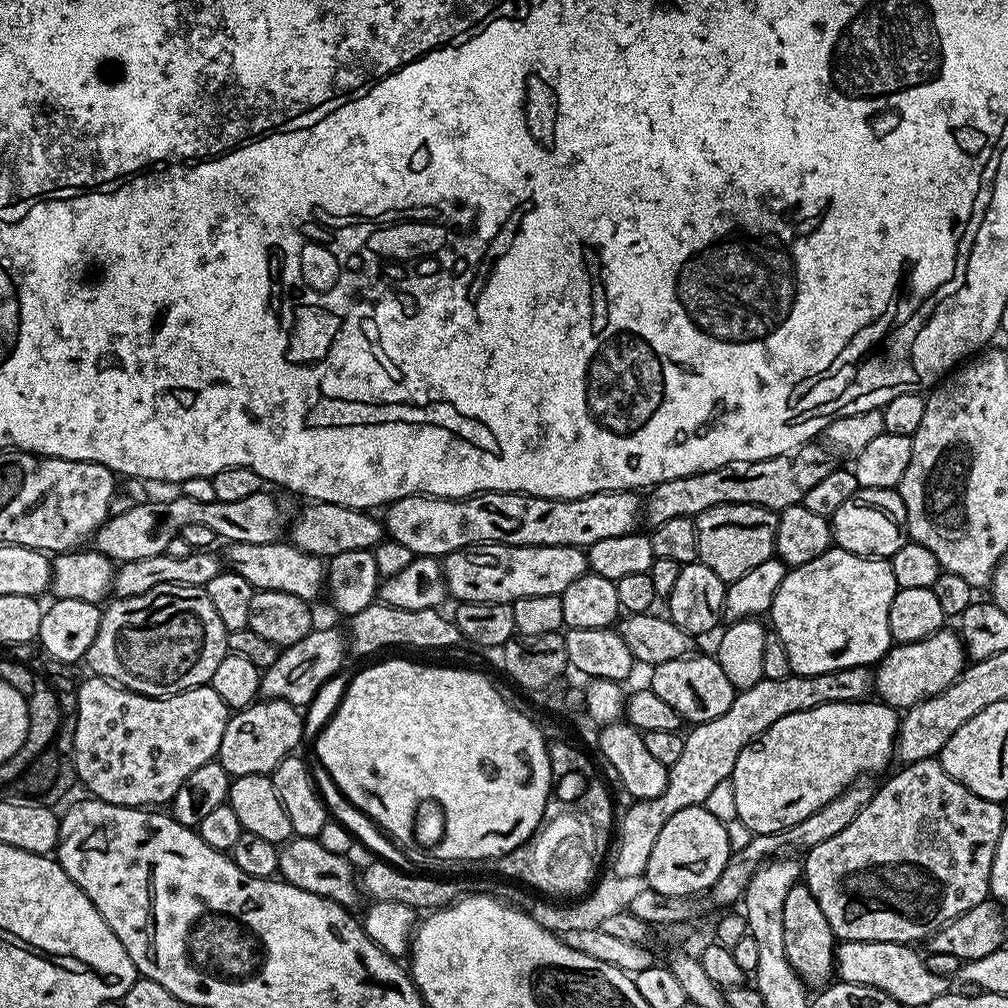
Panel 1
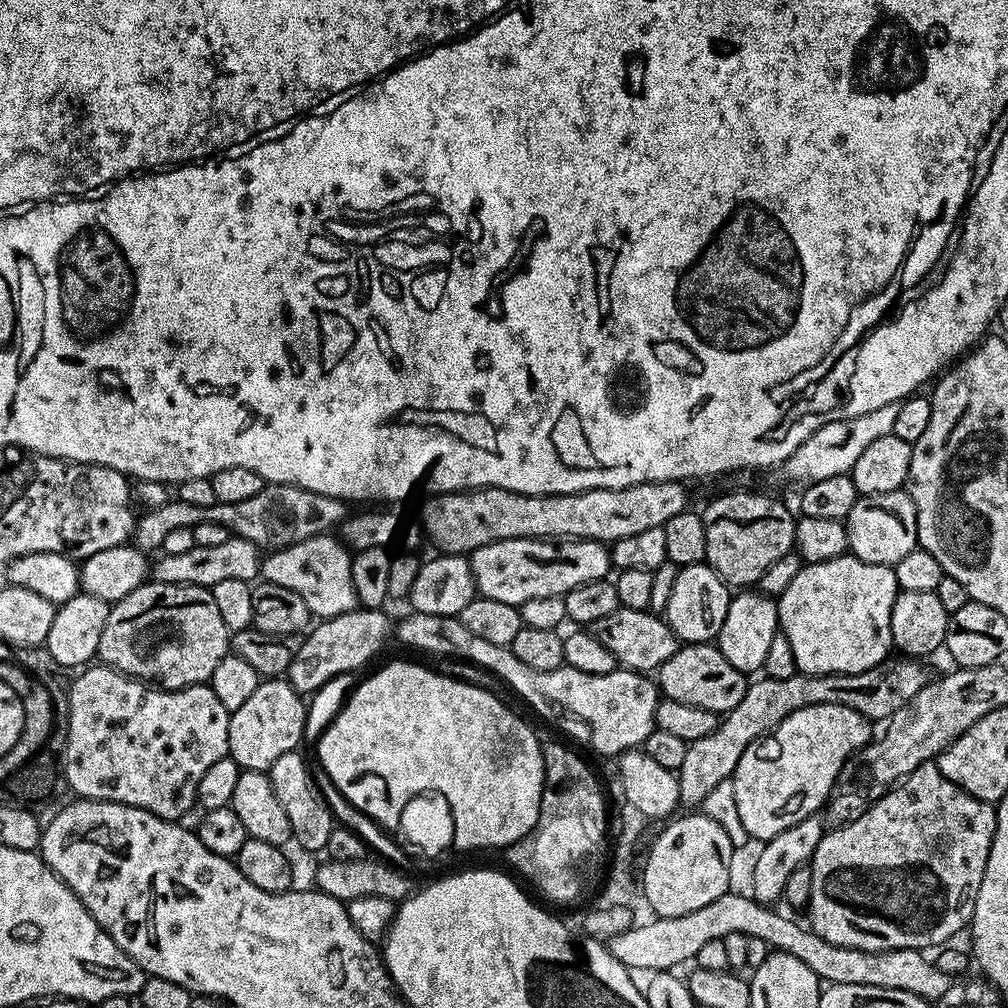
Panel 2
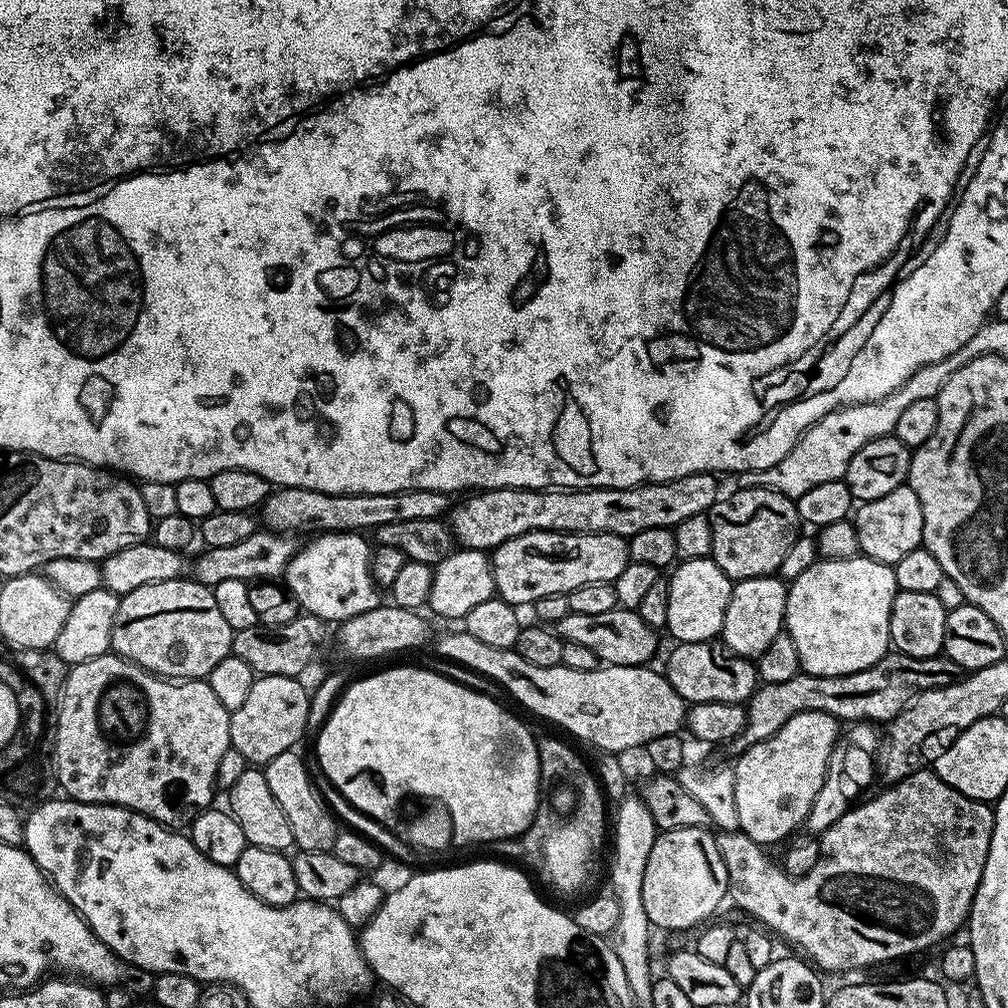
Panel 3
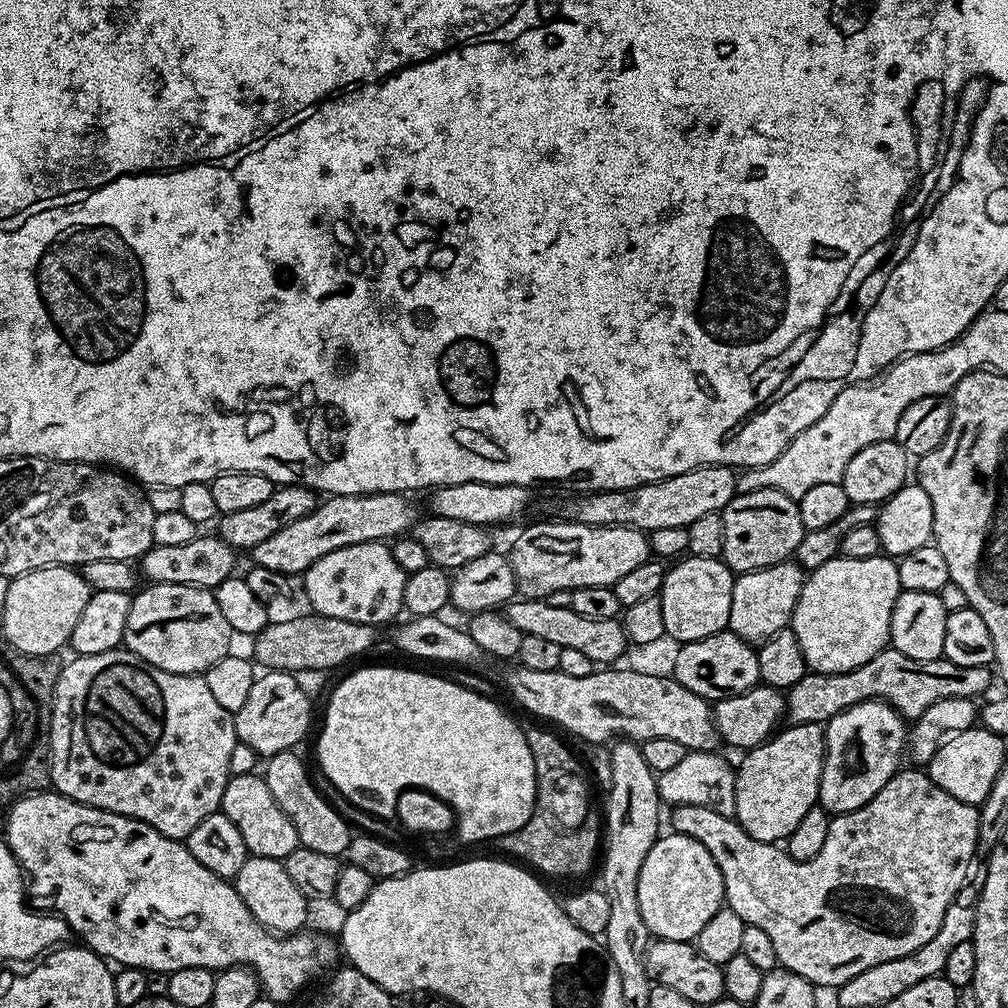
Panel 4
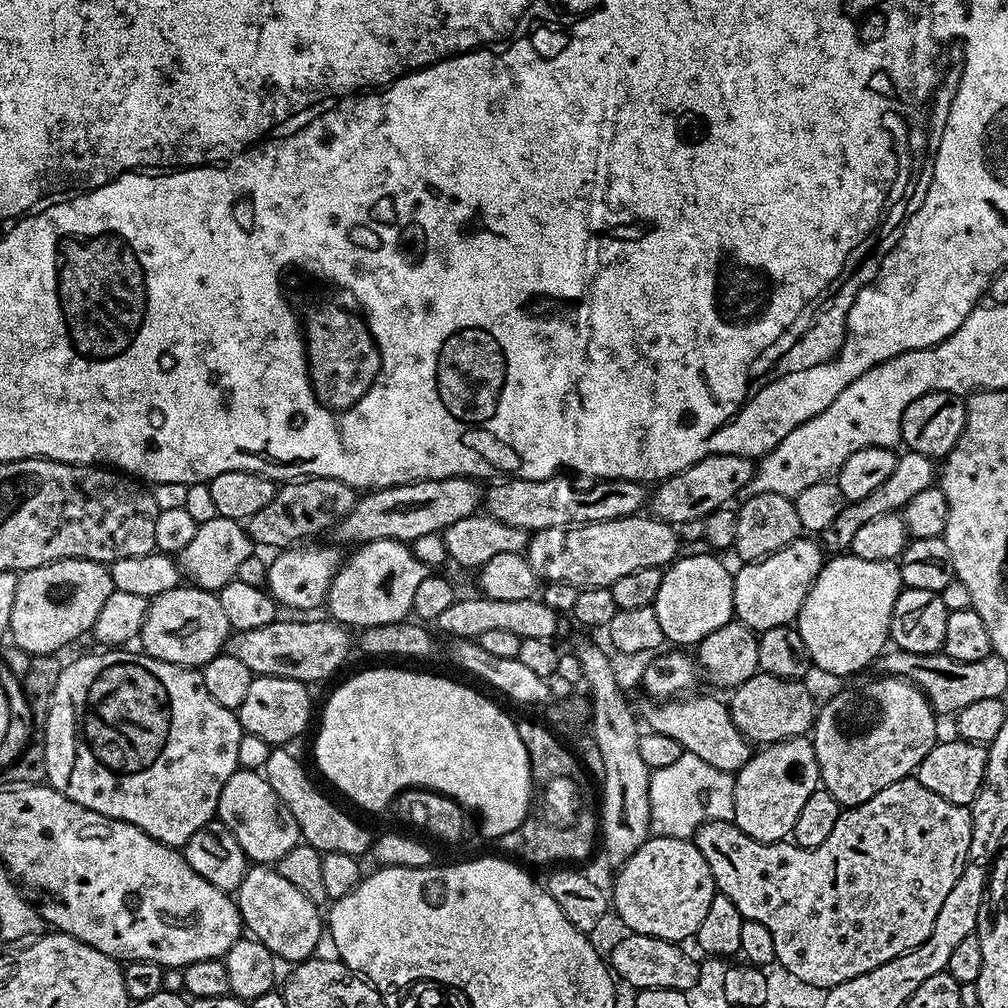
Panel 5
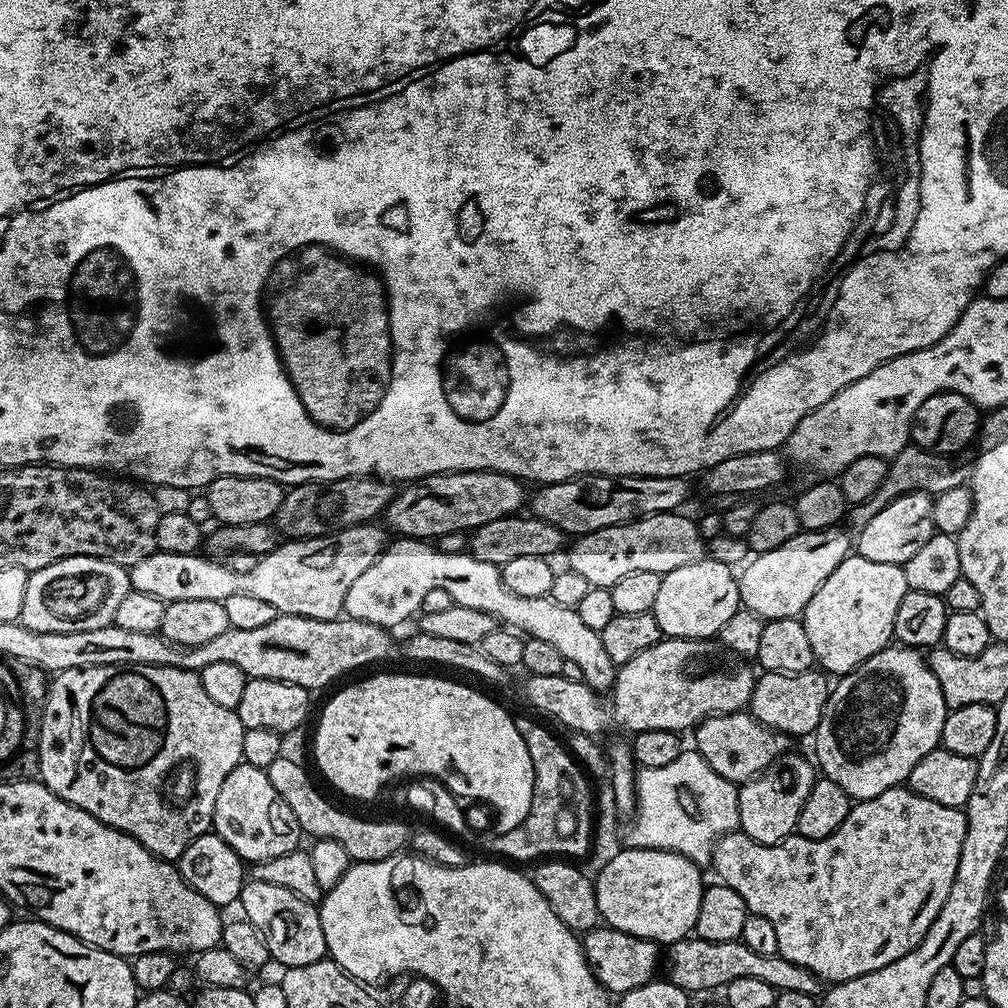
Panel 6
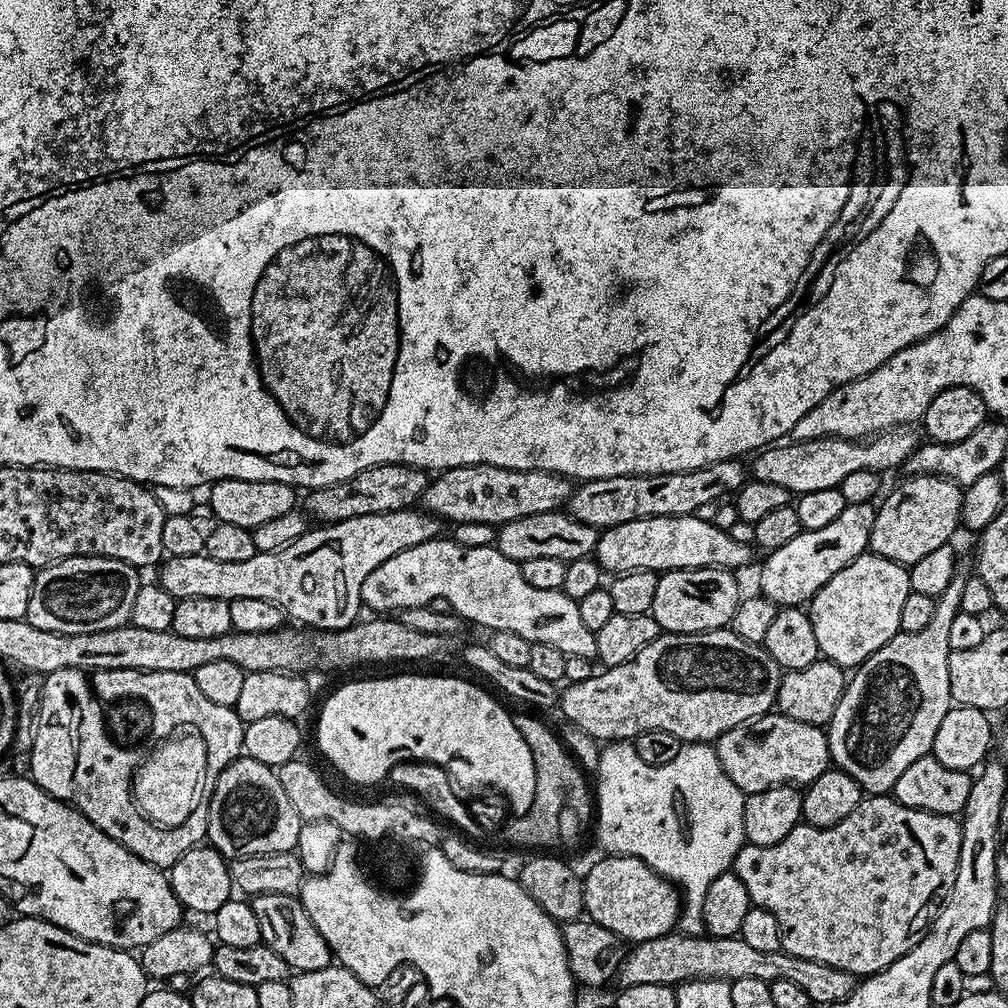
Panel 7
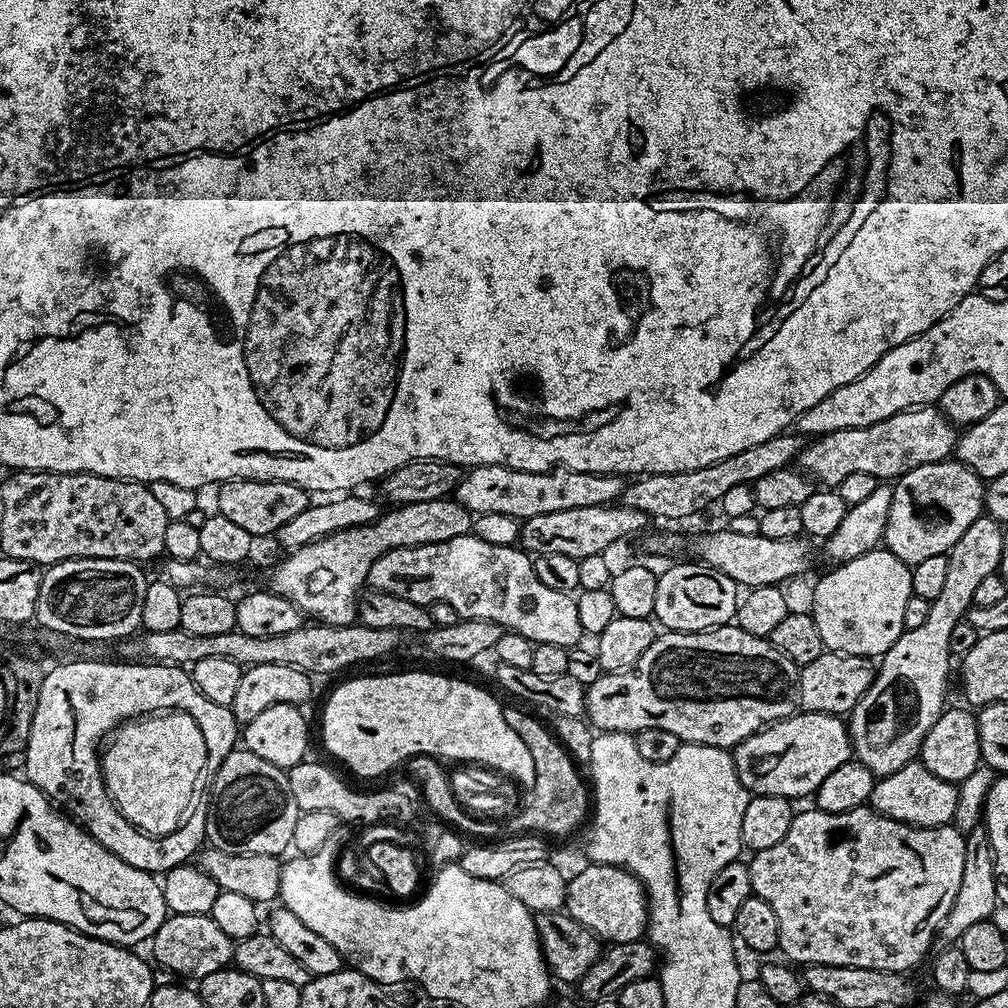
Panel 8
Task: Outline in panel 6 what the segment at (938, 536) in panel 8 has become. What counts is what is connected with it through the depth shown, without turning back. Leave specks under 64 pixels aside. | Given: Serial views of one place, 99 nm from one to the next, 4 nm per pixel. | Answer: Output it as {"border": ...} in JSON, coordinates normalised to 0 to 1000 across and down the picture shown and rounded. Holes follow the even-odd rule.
{"border":[[[904,488],[871,506],[859,522],[855,522],[847,532],[848,551],[863,554],[863,558],[879,558],[896,562],[907,554],[907,549],[919,542],[929,528],[927,506],[925,505],[926,493],[919,488]]]}

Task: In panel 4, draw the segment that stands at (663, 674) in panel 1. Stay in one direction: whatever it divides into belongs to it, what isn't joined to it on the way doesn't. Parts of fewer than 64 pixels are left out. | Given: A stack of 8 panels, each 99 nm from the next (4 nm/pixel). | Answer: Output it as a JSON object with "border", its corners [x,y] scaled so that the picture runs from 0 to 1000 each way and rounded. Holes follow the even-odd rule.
{"border":[[[719,625],[695,635],[684,635],[672,643],[675,644],[665,664],[666,670],[681,681],[681,685],[688,685],[688,688],[700,695],[709,696],[721,690],[731,690],[755,678],[750,643],[727,627]]]}

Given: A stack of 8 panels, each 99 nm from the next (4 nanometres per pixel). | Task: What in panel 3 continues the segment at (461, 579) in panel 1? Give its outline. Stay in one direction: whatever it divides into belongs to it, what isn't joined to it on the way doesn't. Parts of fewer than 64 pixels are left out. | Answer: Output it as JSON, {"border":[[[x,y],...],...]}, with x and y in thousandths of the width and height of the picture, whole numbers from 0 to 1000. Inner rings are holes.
{"border":[[[527,528],[514,534],[506,534],[506,538],[498,538],[498,542],[487,545],[486,555],[490,565],[492,591],[513,601],[531,600],[534,593],[542,593],[542,589],[563,589],[573,585],[573,581],[581,581],[581,577],[608,578],[621,565],[625,559],[623,538],[618,532],[610,532],[604,528]]]}

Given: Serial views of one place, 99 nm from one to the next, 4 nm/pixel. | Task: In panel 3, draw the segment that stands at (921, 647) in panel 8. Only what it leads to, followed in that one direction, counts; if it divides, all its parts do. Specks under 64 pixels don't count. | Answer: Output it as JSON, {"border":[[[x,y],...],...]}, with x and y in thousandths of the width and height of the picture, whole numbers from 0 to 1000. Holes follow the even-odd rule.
{"border":[[[849,716],[842,722],[845,723],[842,726],[840,723],[829,735],[827,744],[823,748],[817,779],[812,784],[812,788],[802,805],[800,821],[806,824],[803,826],[815,827],[823,819],[827,819],[827,815],[831,815],[831,812],[835,812],[841,807],[841,803],[846,801],[847,795],[850,793],[848,790],[856,782],[861,782],[865,778],[865,761],[869,758],[871,746],[869,726],[865,723],[868,721],[861,716]]]}

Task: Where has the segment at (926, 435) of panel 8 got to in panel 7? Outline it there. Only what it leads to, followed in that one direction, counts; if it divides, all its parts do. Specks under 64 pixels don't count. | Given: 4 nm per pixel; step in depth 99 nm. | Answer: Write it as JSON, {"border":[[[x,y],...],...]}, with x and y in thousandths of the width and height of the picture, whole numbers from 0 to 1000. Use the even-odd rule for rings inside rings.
{"border":[[[905,423],[886,425],[854,438],[820,433],[807,437],[774,438],[751,447],[745,453],[747,456],[746,460],[744,456],[744,472],[748,476],[780,482],[780,486],[787,490],[832,484],[835,474],[840,474],[850,466],[880,470],[884,464],[892,465],[896,462],[899,454],[903,454],[903,450],[907,450],[907,446],[915,439],[914,434],[909,434],[909,427]]]}

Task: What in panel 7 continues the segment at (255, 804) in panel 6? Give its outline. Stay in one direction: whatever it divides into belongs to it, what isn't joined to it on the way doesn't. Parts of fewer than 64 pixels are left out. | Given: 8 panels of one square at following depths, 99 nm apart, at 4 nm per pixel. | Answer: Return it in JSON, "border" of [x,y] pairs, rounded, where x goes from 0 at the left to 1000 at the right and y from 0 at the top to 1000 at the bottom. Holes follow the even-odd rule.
{"border":[[[239,749],[237,754],[228,756],[220,768],[213,770],[204,797],[205,836],[223,851],[288,845],[293,842],[300,814],[288,792],[284,792],[284,784],[280,784],[275,763]]]}

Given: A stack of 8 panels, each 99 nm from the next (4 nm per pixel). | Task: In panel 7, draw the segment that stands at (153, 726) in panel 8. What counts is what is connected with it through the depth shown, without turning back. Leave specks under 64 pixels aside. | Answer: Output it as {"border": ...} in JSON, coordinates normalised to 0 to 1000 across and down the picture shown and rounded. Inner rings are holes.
{"border":[[[175,728],[162,735],[135,763],[131,771],[131,789],[135,792],[136,800],[148,813],[160,821],[172,821],[185,815],[185,812],[188,812],[188,808],[192,808],[192,804],[196,804],[196,800],[203,797],[204,783],[208,778],[208,771],[204,768],[204,736],[196,728],[179,729],[183,728]]]}

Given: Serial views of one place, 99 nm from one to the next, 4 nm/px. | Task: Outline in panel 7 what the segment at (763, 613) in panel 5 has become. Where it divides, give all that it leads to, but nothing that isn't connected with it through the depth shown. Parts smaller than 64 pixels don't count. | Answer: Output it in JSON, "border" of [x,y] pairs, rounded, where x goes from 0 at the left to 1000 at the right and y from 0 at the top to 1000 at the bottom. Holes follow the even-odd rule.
{"border":[[[838,500],[835,510],[831,510],[827,518],[815,522],[815,526],[796,526],[784,534],[780,542],[765,545],[754,563],[753,586],[772,601],[801,600],[807,589],[819,581],[831,565],[862,547],[861,535],[868,513],[869,504],[865,500]]]}

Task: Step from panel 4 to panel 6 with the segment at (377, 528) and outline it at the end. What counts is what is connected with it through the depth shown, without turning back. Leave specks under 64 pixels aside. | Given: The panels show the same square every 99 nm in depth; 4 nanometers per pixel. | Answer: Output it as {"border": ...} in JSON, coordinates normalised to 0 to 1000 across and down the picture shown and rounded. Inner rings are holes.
{"border":[[[436,468],[398,483],[401,485],[390,491],[380,515],[385,516],[384,523],[389,523],[397,534],[429,538],[438,530],[466,530],[474,522],[490,518],[490,514],[513,511],[522,500],[519,483],[513,473],[500,468]]]}

